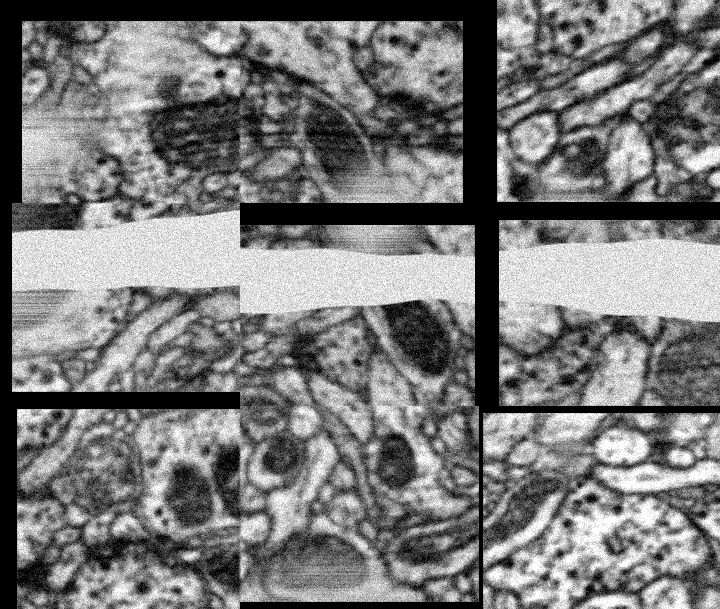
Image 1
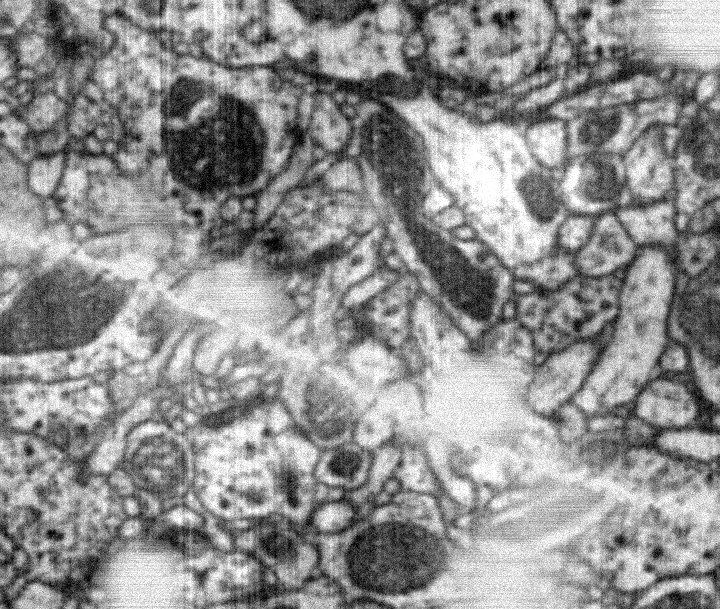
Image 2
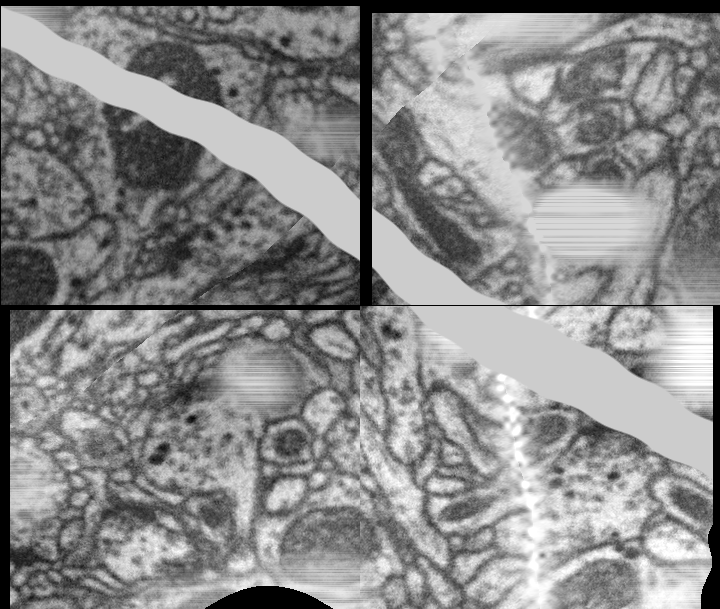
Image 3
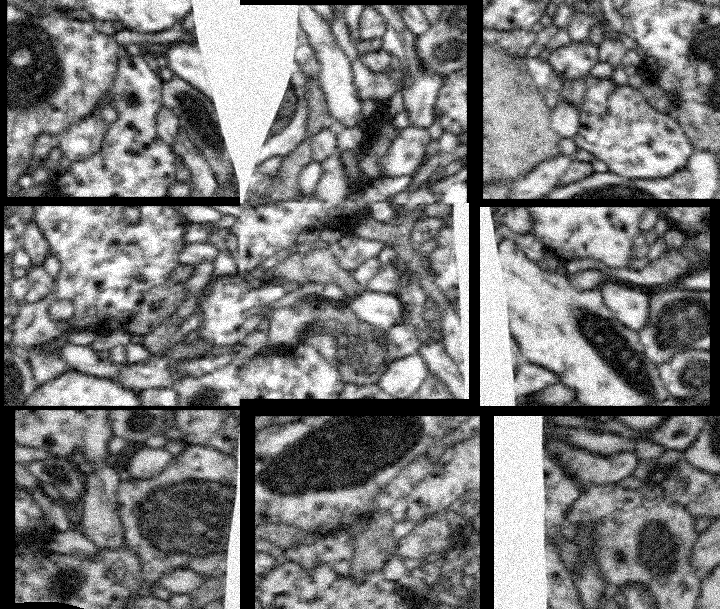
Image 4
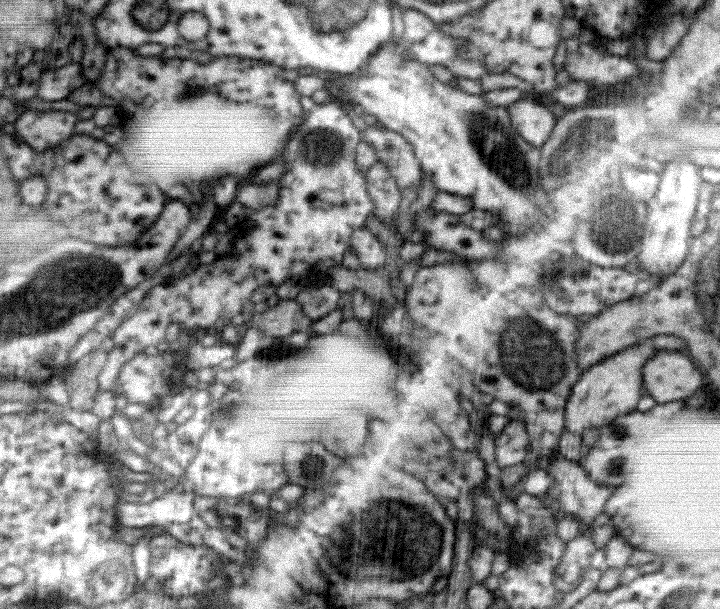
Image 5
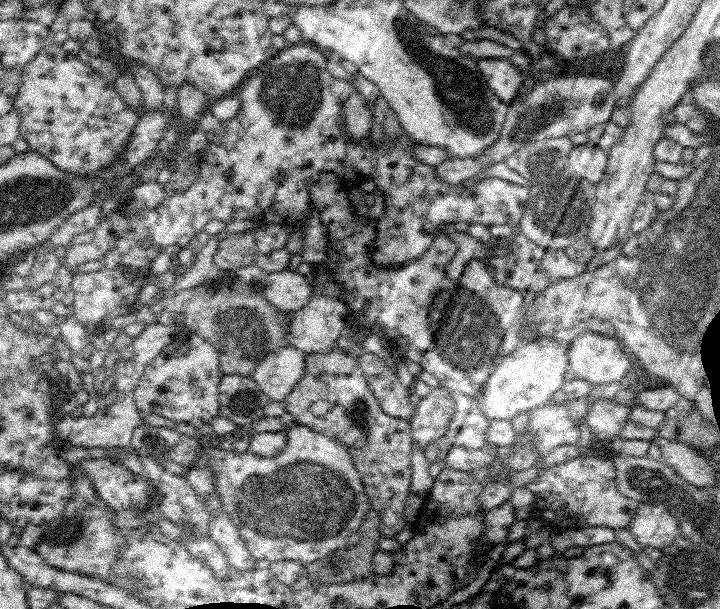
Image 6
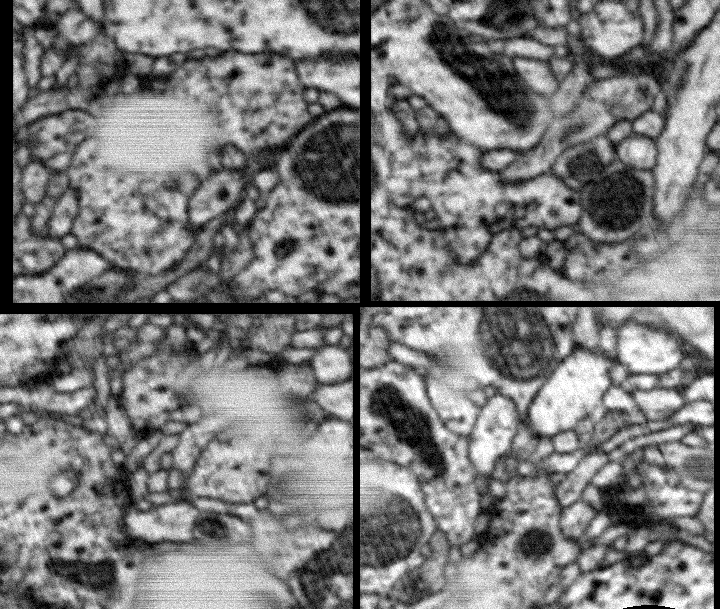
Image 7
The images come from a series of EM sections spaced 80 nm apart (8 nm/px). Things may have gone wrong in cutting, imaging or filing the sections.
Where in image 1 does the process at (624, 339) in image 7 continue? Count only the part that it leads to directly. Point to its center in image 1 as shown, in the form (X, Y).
(619, 446)

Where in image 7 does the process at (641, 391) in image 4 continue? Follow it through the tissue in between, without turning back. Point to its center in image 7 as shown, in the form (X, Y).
(487, 103)

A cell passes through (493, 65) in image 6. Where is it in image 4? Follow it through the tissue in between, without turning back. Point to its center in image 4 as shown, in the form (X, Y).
(628, 304)

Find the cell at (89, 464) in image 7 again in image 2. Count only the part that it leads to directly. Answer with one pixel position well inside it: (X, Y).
(32, 489)

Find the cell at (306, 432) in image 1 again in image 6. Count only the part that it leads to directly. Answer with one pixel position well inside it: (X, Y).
(277, 375)

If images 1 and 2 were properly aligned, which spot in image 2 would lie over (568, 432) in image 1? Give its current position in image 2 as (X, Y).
(614, 397)

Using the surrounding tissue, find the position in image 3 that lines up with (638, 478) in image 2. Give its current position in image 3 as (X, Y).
(581, 456)

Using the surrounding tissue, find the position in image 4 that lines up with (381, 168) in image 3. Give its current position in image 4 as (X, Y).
(199, 165)

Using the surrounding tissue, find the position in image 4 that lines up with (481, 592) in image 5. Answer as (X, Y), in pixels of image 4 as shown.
(314, 164)

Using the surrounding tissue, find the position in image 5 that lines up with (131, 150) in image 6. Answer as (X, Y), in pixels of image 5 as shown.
(167, 224)

